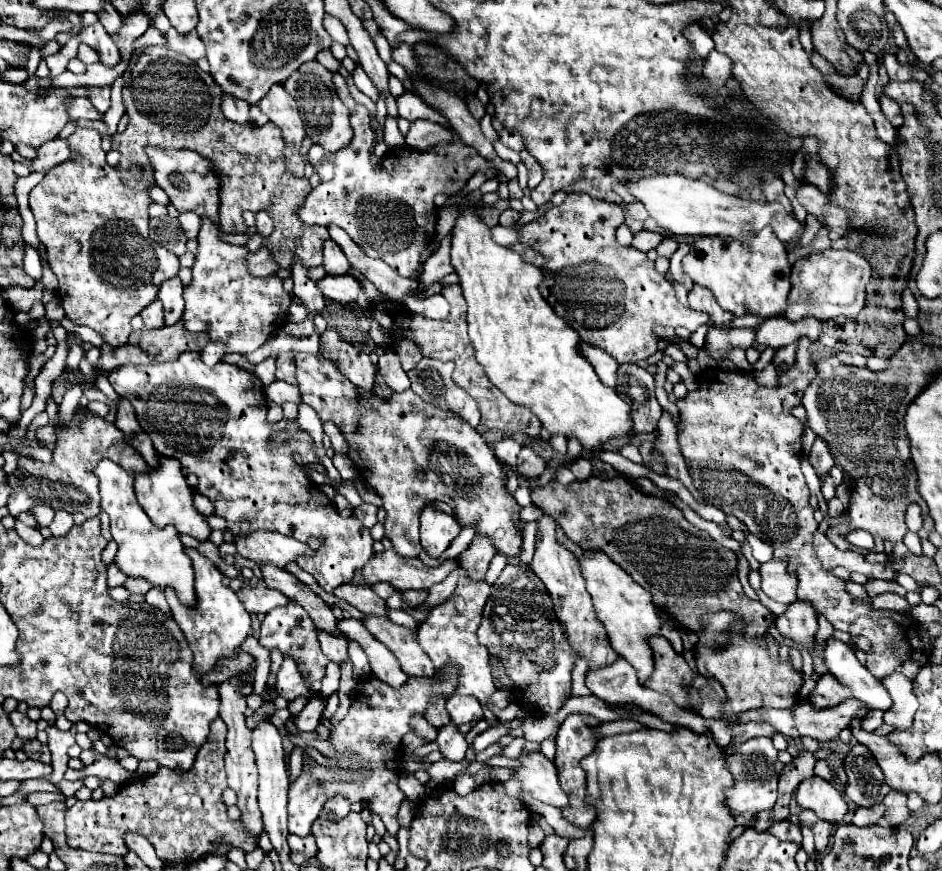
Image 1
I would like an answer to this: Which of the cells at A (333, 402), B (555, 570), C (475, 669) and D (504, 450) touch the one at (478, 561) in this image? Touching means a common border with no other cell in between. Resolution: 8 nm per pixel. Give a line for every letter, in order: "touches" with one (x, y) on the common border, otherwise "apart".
A: touches (489, 541)
B: apart
C: touches (473, 579)
D: apart

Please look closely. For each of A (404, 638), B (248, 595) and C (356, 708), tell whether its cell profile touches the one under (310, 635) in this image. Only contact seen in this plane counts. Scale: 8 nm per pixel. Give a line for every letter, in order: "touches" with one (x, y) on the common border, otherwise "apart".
A: apart
B: touches (278, 606)
C: apart

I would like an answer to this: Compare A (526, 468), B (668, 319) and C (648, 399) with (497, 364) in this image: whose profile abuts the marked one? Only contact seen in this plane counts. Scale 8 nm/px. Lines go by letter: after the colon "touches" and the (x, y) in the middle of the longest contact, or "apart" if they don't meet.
A: apart
B: touches (554, 309)
C: touches (629, 406)

